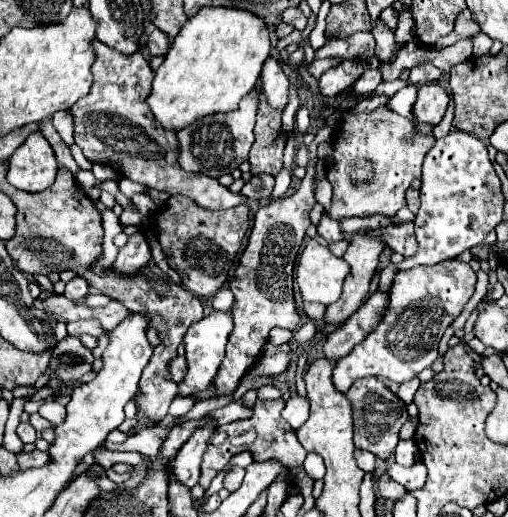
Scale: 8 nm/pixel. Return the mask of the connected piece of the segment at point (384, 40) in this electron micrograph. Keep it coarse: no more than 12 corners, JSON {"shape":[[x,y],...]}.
{"shape":[[381,18],[373,32],[377,60],[393,62],[401,50]]}

